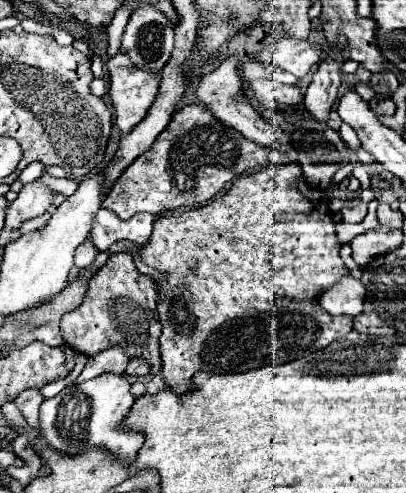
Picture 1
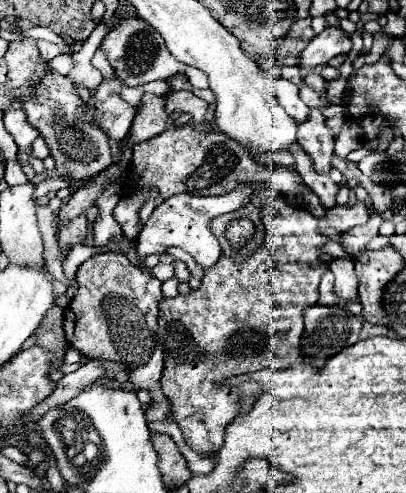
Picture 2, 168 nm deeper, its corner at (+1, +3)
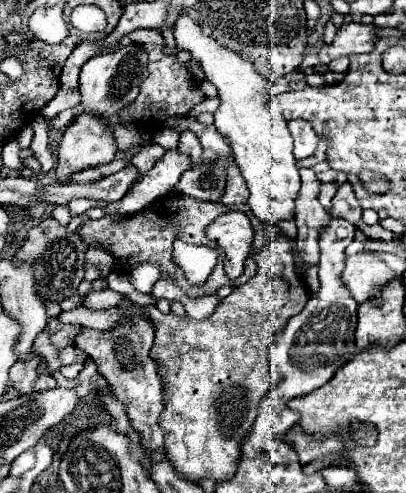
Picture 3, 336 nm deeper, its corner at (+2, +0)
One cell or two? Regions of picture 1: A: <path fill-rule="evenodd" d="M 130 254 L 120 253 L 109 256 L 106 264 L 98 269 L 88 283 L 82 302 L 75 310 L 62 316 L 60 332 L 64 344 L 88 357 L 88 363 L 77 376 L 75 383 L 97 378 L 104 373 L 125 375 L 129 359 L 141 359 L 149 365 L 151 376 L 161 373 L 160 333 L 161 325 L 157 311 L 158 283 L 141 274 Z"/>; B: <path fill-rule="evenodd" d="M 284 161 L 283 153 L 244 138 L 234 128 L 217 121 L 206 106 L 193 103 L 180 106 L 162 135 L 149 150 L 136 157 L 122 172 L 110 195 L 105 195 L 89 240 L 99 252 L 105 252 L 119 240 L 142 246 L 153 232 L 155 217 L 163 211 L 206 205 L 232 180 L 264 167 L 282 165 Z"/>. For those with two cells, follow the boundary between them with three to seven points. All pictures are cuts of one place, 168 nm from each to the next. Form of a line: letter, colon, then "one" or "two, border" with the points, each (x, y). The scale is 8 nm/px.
A: two, border (88, 357), (107, 347), (118, 345), (128, 359)
B: two, border (103, 208), (108, 208), (121, 219), (127, 219), (136, 213), (146, 211), (156, 215)

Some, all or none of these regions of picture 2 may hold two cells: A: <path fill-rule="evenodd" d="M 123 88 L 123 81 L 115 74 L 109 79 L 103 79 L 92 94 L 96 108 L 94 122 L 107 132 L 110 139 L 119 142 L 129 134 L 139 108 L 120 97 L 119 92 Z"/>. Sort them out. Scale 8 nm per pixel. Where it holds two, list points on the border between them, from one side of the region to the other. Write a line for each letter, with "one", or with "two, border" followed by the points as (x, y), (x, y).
A: one

